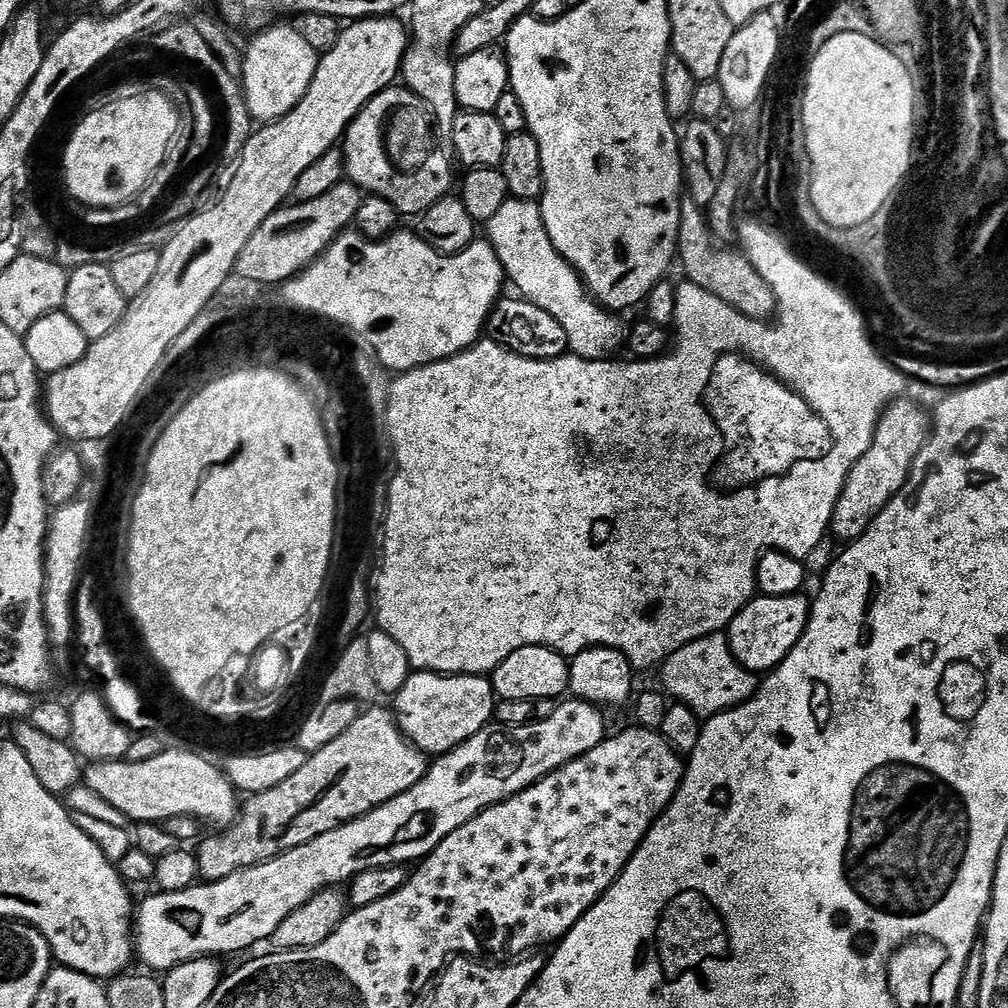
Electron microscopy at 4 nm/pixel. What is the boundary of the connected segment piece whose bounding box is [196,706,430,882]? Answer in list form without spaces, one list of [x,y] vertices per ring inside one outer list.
[[[369,707],[353,724],[346,726],[346,730],[342,730],[334,742],[311,753],[306,766],[302,766],[302,770],[297,770],[291,778],[286,778],[286,782],[278,782],[274,790],[249,795],[245,804],[243,801],[242,811],[234,823],[225,827],[221,836],[205,835],[199,841],[200,848],[196,852],[199,879],[204,882],[221,880],[243,868],[265,864],[322,834],[330,834],[330,830],[348,820],[365,816],[370,810],[398,798],[398,794],[406,794],[410,786],[418,783],[428,773],[429,757],[413,746],[401,732],[391,707],[376,707]]]

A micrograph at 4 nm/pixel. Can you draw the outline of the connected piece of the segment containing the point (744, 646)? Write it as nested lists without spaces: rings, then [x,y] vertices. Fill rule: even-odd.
[[[804,594],[786,598],[757,595],[737,614],[726,629],[728,644],[737,662],[753,674],[767,674],[794,650],[808,625],[809,597]]]

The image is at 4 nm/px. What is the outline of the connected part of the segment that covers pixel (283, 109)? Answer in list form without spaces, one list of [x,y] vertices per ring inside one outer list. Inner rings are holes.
[[[269,26],[252,40],[252,45],[243,53],[242,91],[248,109],[256,122],[275,122],[283,118],[286,112],[294,110],[306,94],[310,82],[316,73],[318,54],[302,38],[295,26],[276,28]]]

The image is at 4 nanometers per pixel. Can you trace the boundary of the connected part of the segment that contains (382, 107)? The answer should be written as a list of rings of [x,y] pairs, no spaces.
[[[405,86],[387,88],[353,118],[344,133],[342,151],[347,179],[365,193],[386,198],[405,217],[419,217],[454,188],[454,160],[440,141],[427,102]]]

